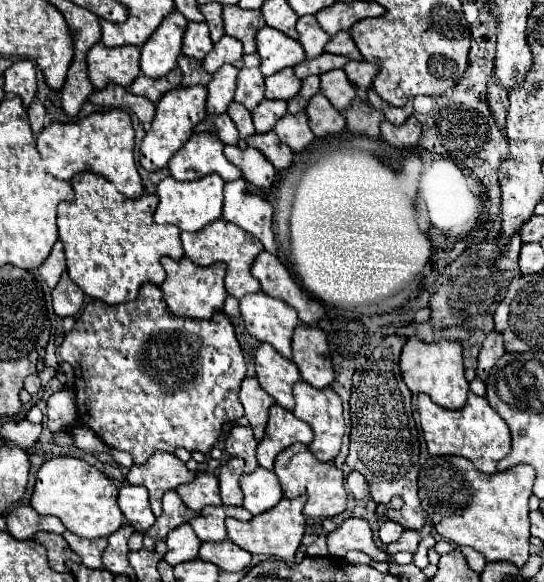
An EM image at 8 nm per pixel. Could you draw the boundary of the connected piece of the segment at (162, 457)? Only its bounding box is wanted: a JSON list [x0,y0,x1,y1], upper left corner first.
[127,451,195,515]

